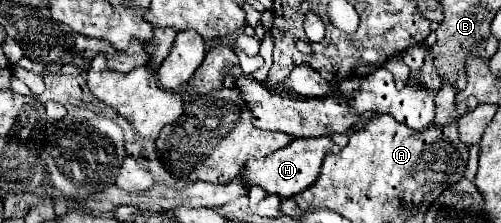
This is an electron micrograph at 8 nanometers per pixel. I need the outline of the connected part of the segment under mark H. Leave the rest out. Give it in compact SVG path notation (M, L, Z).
M321 136L321 138L295 138L291 144L287 144L285 148L275 150L271 156L265 156L261 160L251 160L245 168L243 180L247 184L255 184L265 188L267 192L273 192L281 198L291 198L293 194L303 192L303 188L309 188L319 172L321 172L321 164L323 158L329 152L339 152L341 148L329 138L329 136Z

